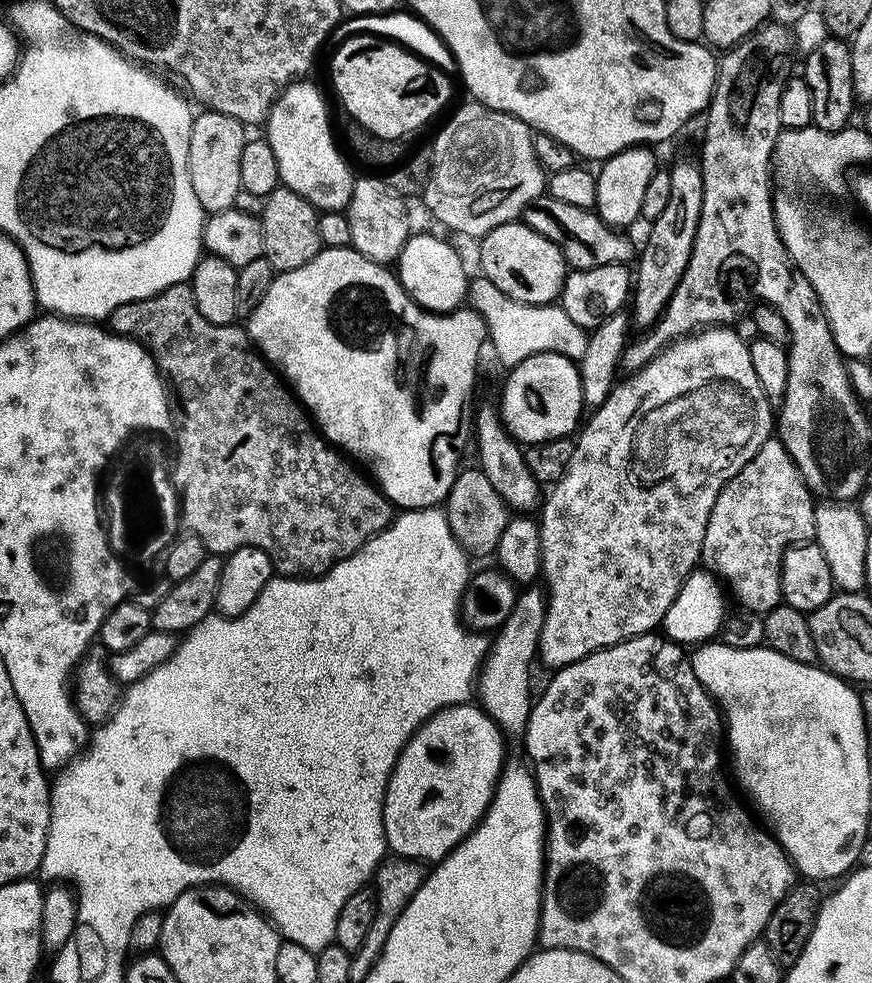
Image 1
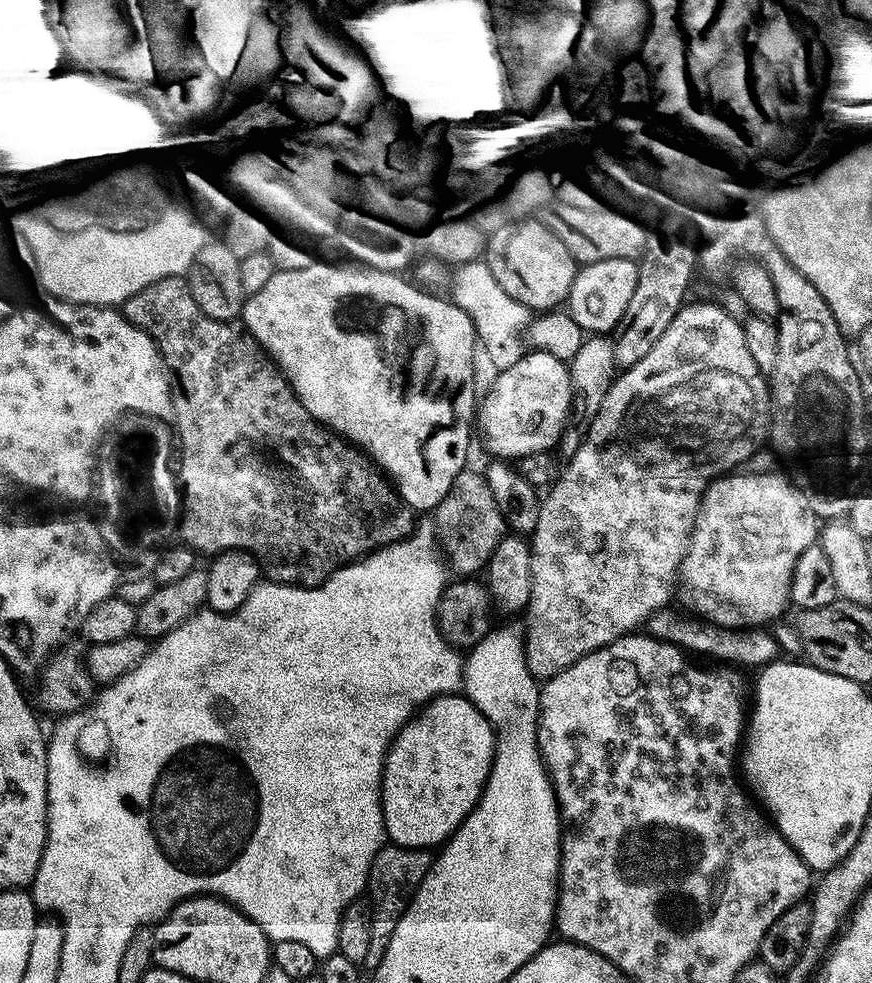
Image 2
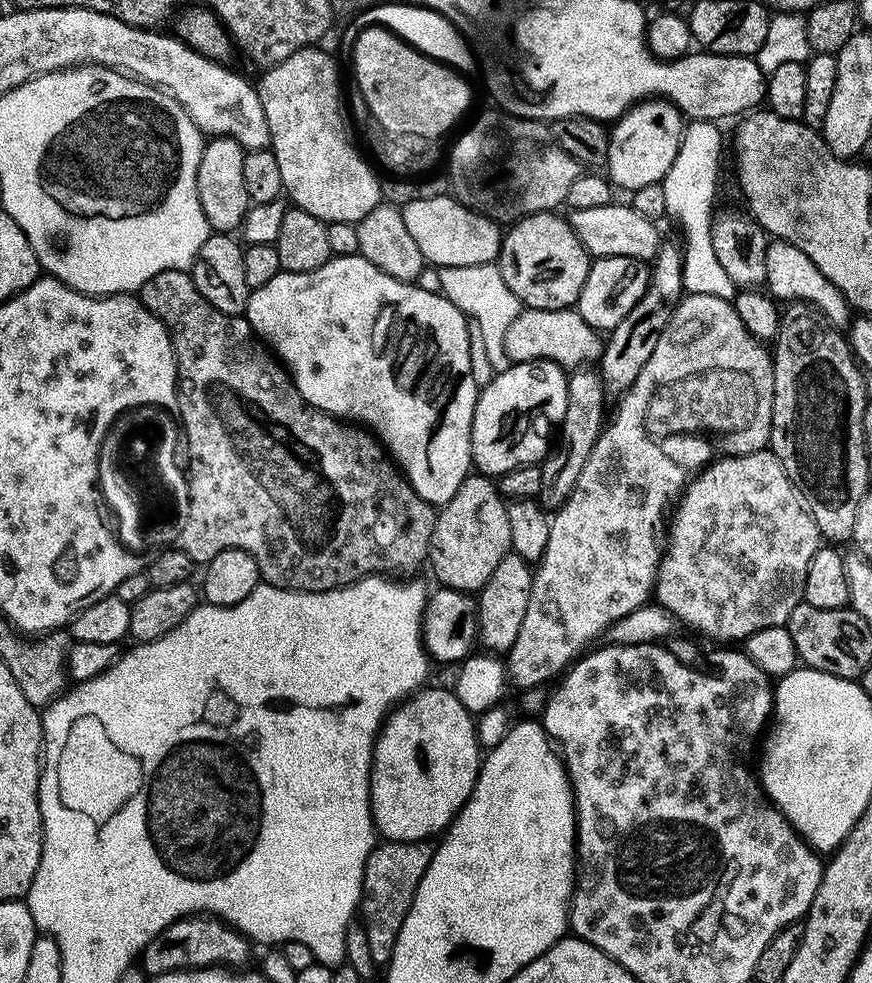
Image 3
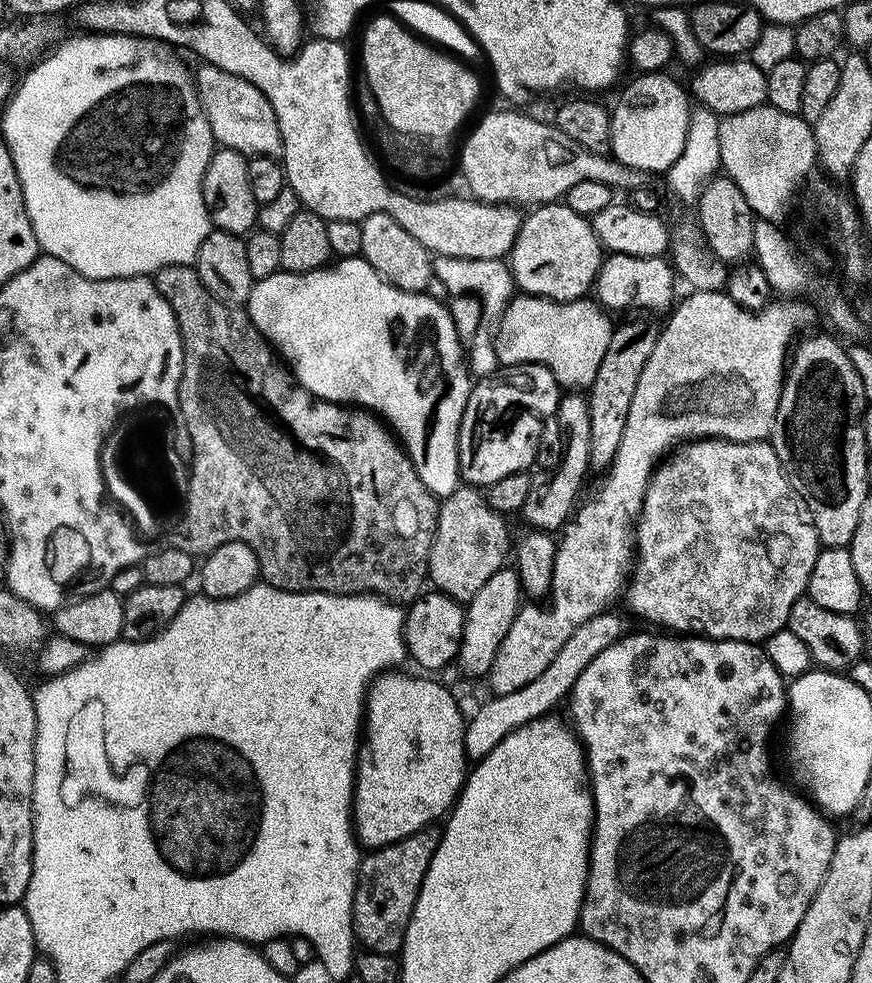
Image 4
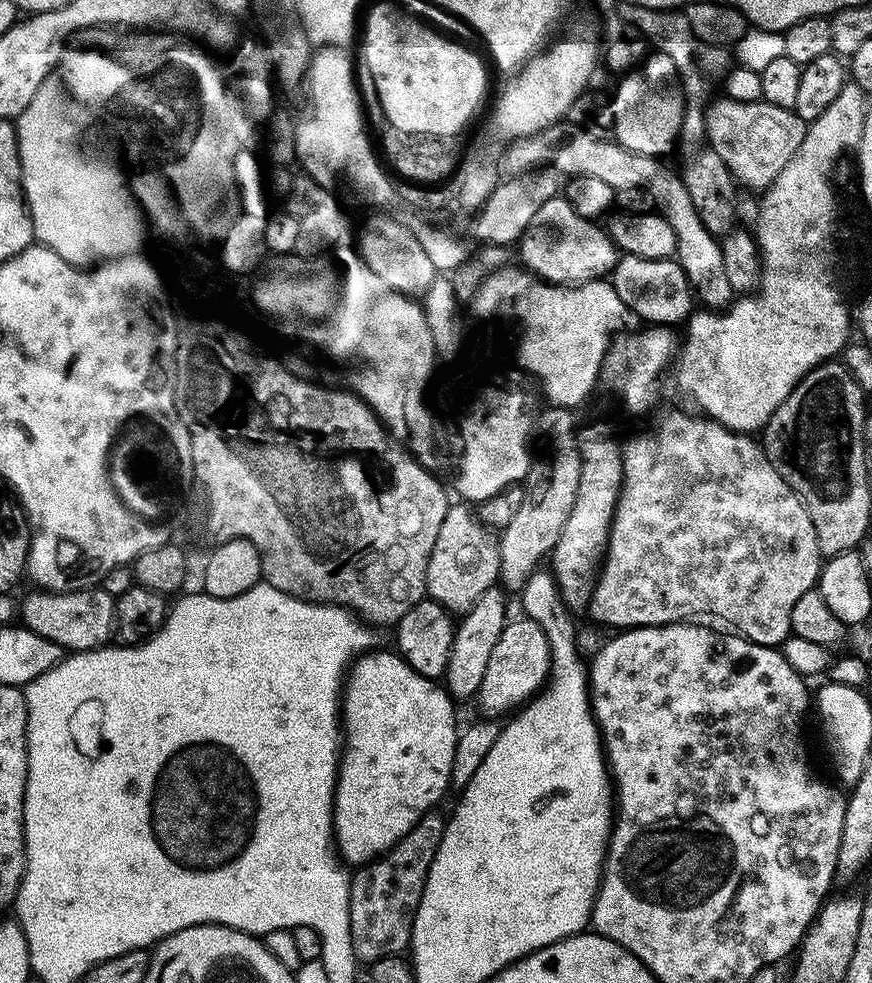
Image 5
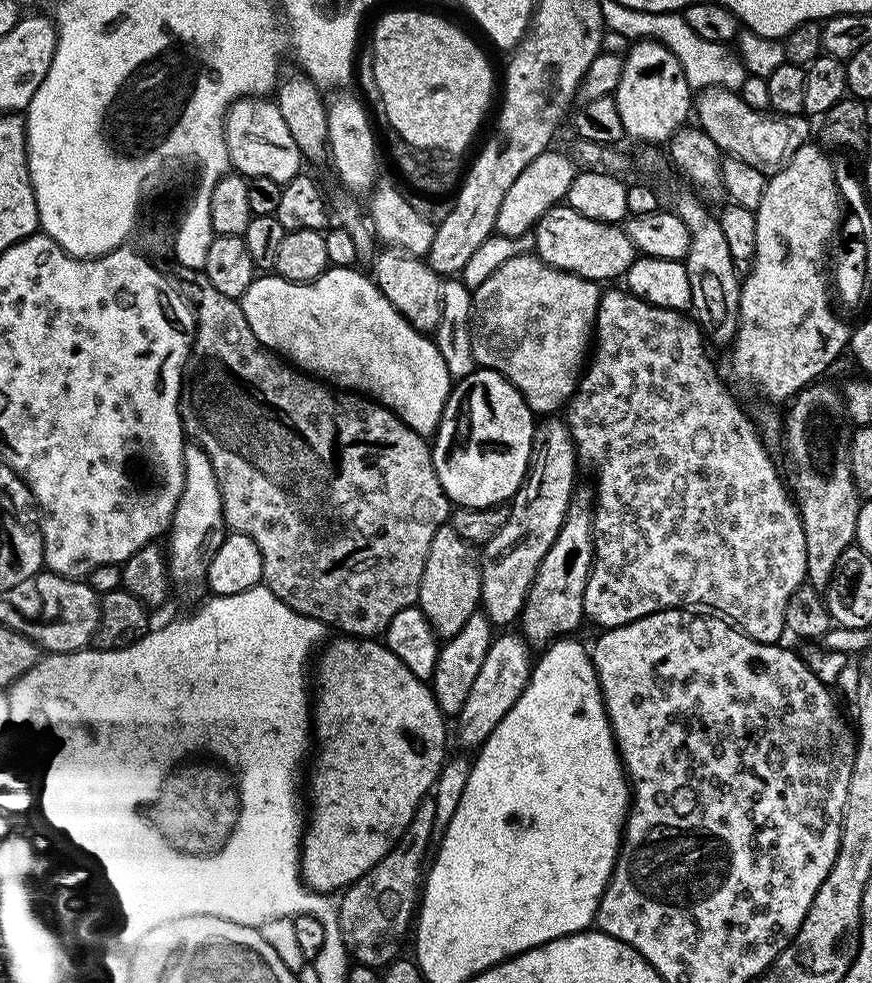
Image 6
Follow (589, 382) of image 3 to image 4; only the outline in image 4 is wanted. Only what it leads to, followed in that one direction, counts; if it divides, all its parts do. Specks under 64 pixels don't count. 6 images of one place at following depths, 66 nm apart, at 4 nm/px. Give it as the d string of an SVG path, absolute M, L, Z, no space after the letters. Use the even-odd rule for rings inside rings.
M572 390L561 395L554 413L554 421L564 435L564 457L556 468L556 473L545 484L537 483L530 490L522 509L525 525L533 529L560 530L568 523L577 507L576 495L590 473L590 406L587 395Z

